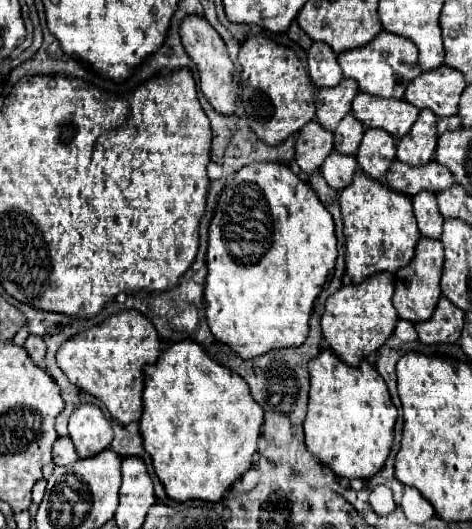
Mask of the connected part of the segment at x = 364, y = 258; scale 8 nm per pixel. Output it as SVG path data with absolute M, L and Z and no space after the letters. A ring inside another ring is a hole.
M357 171L351 185L347 185L339 195L339 205L343 213L343 233L347 239L347 275L357 285L363 279L375 275L375 271L395 273L415 255L417 241L421 233L417 231L417 221L413 215L411 199L391 191L387 185Z

